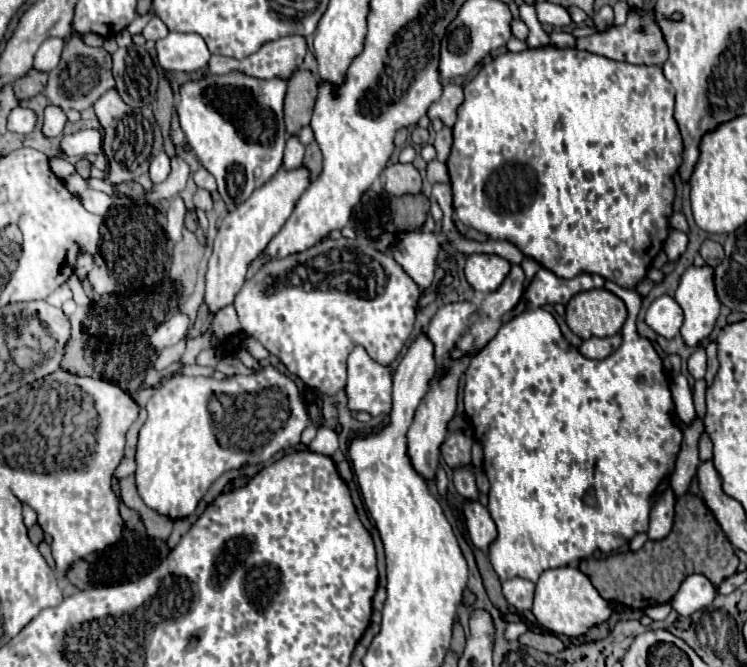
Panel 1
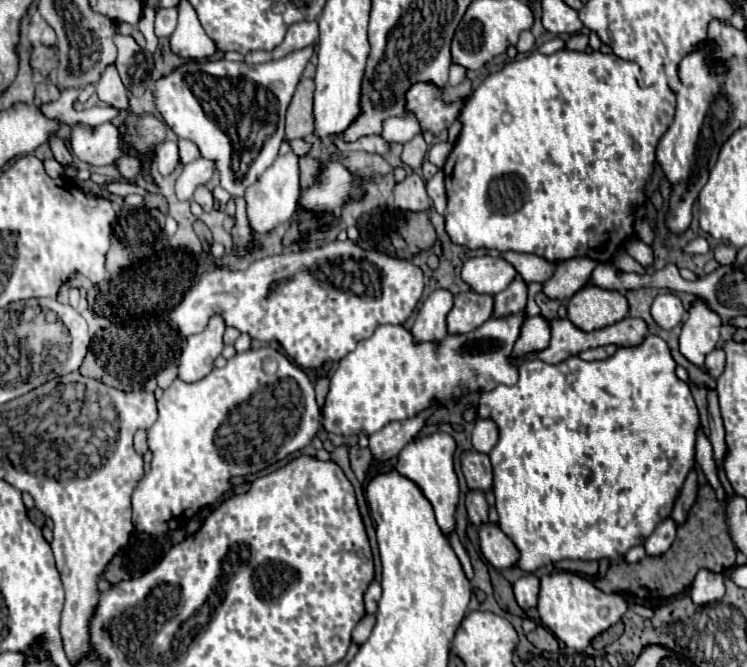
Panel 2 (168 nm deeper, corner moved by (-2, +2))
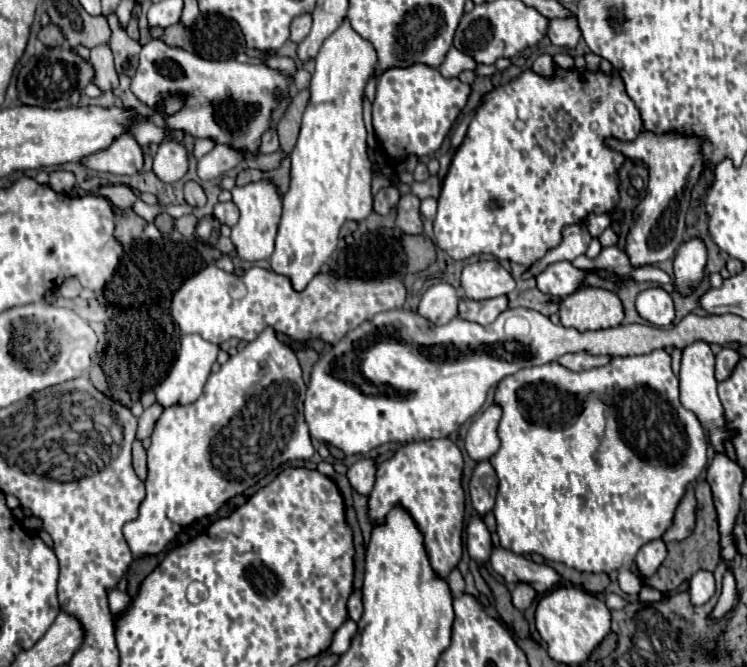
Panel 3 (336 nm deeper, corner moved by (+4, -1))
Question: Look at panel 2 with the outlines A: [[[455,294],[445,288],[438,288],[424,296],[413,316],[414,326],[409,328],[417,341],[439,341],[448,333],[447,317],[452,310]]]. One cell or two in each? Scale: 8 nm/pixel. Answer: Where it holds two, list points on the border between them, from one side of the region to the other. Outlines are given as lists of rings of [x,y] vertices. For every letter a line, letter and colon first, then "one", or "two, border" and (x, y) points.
A: one

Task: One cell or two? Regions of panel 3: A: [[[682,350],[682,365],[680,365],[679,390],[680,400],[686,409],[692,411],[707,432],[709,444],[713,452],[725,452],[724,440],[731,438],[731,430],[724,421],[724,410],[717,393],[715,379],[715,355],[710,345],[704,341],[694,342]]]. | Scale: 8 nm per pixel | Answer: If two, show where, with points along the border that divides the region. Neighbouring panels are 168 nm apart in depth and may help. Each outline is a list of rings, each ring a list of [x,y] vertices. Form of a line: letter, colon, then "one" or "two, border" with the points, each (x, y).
A: one

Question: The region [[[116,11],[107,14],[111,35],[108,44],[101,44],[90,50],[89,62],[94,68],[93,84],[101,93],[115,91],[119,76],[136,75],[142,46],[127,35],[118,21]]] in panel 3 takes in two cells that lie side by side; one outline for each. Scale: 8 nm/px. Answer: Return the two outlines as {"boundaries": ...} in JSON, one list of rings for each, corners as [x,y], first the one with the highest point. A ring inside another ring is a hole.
{"boundaries":[[[[116,11],[107,14],[107,22],[111,30],[107,45],[110,46],[113,54],[117,75],[131,78],[136,75],[142,46],[126,34],[127,32],[118,20]]],[[[101,44],[90,50],[89,62],[94,68],[93,84],[100,89],[101,93],[115,91],[119,86],[119,75],[115,70],[115,63],[110,46]]]]}

